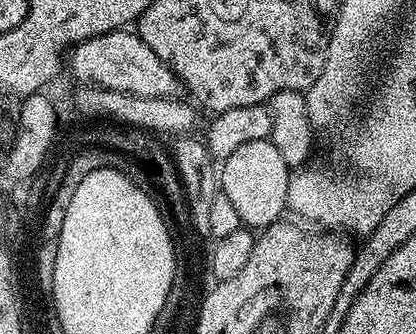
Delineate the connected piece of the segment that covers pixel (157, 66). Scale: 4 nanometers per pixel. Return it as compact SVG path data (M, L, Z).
M134 30L110 31L108 35L98 35L77 43L69 51L69 71L75 79L83 79L84 84L113 89L137 97L157 97L174 99L180 94L179 78L168 69L163 61L145 45L143 38Z

